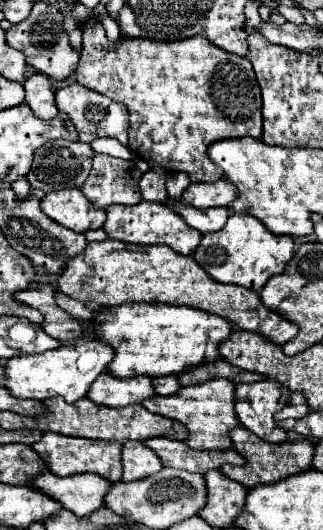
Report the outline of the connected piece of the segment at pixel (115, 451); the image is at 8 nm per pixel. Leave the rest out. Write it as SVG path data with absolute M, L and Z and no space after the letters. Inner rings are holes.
M44 433L44 437L32 447L42 455L42 459L48 463L48 469L54 475L66 477L76 473L98 473L112 483L122 479L122 445L116 441L94 441L68 437L60 433Z

